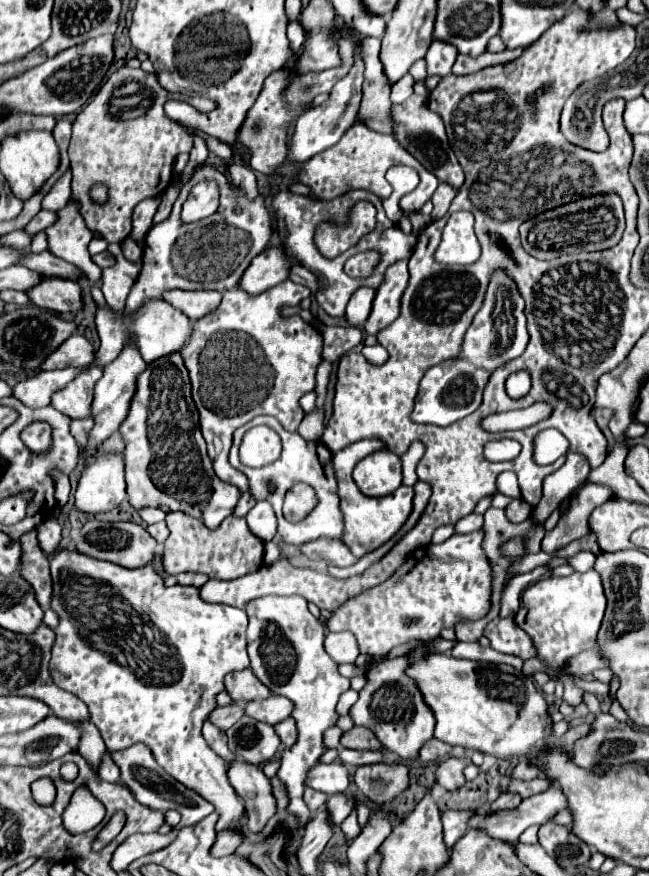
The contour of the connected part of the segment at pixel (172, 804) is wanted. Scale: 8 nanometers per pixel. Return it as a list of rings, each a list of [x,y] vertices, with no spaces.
[[[134,744],[132,748],[124,750],[124,752],[116,752],[112,754],[112,760],[114,764],[120,768],[122,772],[122,780],[126,782],[128,790],[132,790],[132,794],[136,796],[136,800],[148,808],[154,808],[154,810],[178,810],[182,814],[182,820],[180,820],[180,828],[182,826],[188,826],[188,824],[196,824],[200,822],[202,818],[206,818],[208,814],[214,812],[212,804],[206,802],[202,796],[198,796],[196,792],[184,788],[180,782],[172,780],[158,764],[156,760],[152,760],[152,754],[148,752],[148,748],[144,748],[144,744]]]

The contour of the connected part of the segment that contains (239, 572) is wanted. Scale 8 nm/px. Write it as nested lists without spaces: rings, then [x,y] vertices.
[[[182,512],[166,514],[166,526],[170,530],[168,540],[164,542],[162,562],[166,574],[180,572],[202,572],[210,578],[218,580],[234,580],[248,572],[254,572],[262,566],[262,540],[256,540],[252,532],[248,532],[246,520],[228,516],[216,530],[204,528],[200,520],[190,520],[190,516]]]

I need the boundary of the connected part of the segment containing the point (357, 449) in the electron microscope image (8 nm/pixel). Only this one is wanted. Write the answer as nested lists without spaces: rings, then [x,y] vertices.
[[[364,438],[356,444],[350,444],[348,448],[340,450],[334,454],[334,472],[336,472],[336,480],[338,480],[338,496],[340,496],[340,512],[344,516],[344,534],[342,534],[342,542],[348,546],[348,550],[354,556],[364,556],[368,552],[372,552],[374,548],[378,548],[380,544],[384,544],[388,538],[392,538],[400,526],[406,522],[410,510],[412,510],[412,488],[401,485],[396,492],[382,496],[382,498],[370,498],[364,496],[356,482],[352,480],[352,470],[354,464],[362,458],[366,458],[368,454],[376,452],[376,450],[384,450],[386,444],[382,440],[374,440],[374,438]]]

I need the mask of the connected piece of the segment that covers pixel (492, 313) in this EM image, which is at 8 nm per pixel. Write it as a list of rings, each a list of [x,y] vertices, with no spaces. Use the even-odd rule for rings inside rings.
[[[496,270],[490,276],[484,294],[484,304],[464,334],[460,352],[454,358],[436,364],[424,374],[414,400],[411,420],[418,424],[450,426],[460,418],[466,418],[482,404],[482,392],[490,374],[506,362],[518,358],[526,350],[526,344],[528,332],[524,316],[524,298],[520,296],[516,282],[504,270]]]

